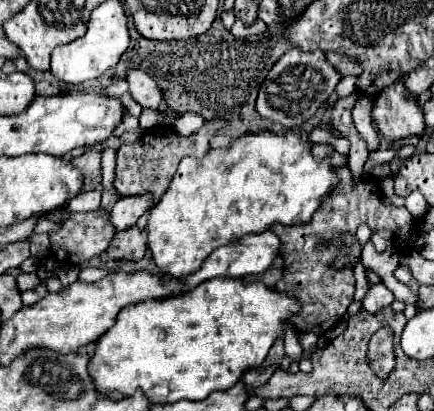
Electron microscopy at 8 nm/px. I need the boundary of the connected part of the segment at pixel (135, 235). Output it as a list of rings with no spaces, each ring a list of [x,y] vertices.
[[[137,226],[117,232],[111,246],[107,248],[107,258],[113,260],[141,260],[147,250],[147,232]]]

